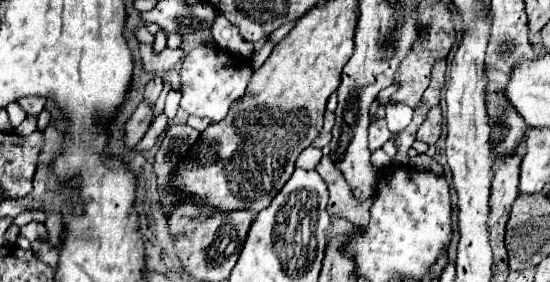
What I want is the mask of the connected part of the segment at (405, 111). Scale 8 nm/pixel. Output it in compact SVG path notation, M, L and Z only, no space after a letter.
M386 104L386 124L388 130L400 132L412 122L414 109L405 104Z

